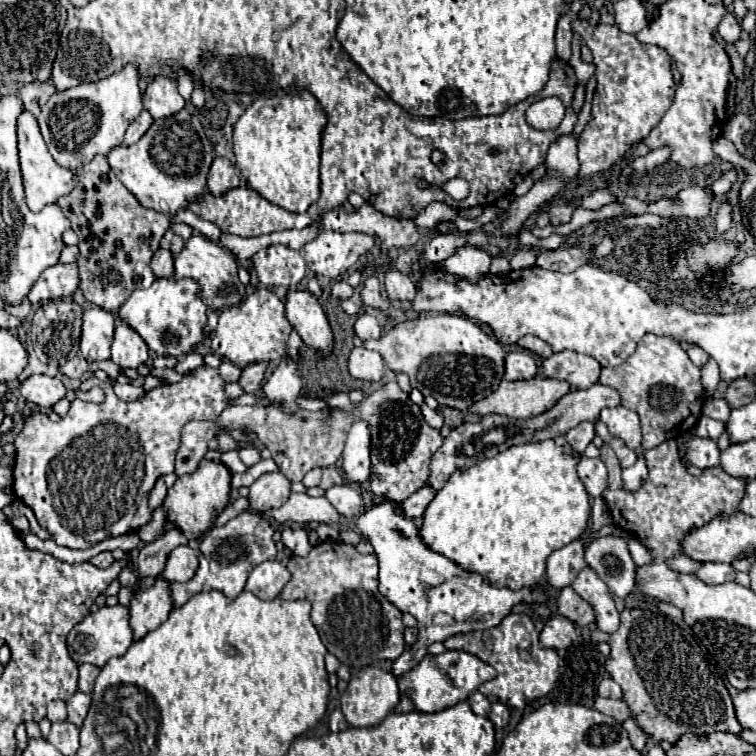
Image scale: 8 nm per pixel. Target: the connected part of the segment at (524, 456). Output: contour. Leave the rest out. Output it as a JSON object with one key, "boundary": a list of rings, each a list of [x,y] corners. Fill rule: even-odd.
{"boundary":[[[542,440],[512,446],[474,466],[456,470],[424,512],[424,524],[420,528],[422,540],[434,552],[444,554],[464,570],[482,574],[496,586],[520,590],[538,584],[546,570],[546,558],[586,532],[590,496],[576,472],[580,460],[582,456],[574,452],[572,446],[556,446],[554,440]]]}

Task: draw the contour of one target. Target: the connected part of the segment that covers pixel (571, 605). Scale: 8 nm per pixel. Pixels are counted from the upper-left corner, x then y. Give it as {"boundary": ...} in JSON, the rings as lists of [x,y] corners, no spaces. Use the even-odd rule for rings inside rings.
{"boundary":[[[566,586],[558,596],[558,612],[566,618],[570,618],[578,626],[590,626],[596,620],[592,604],[588,604],[584,598],[574,594],[570,586]]]}

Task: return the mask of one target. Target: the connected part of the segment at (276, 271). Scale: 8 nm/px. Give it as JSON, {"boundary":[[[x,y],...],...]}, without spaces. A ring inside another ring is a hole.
{"boundary":[[[270,246],[266,250],[260,250],[252,258],[252,262],[258,280],[268,288],[272,286],[296,288],[306,276],[304,258],[300,256],[300,252],[290,250],[286,246]]]}

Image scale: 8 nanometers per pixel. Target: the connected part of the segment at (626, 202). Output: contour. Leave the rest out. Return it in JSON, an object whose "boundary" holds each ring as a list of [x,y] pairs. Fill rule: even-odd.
{"boundary":[[[626,196],[622,200],[622,208],[624,208],[624,216],[640,216],[640,214],[648,212],[648,206],[634,196]]]}

